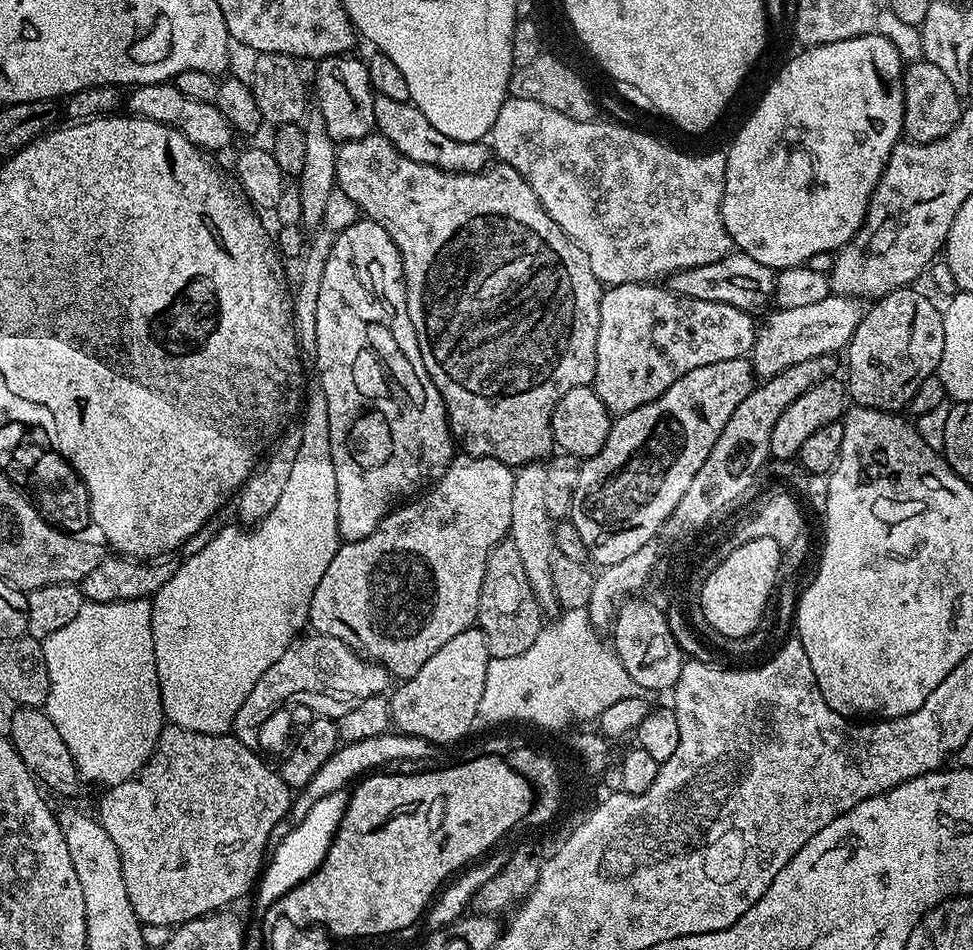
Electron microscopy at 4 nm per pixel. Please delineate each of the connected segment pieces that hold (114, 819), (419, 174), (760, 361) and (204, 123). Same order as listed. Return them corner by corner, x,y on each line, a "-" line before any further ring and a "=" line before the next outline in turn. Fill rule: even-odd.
168,724
160,732
156,751
142,765
140,771
126,782
113,784
105,791
108,793
100,800
98,819
106,830
106,834
110,834
110,842
114,842
114,846
118,850
122,862
122,878
126,882
126,894
130,898
130,906
137,918
140,919
141,925
153,924
156,928
164,928
167,924
179,926
186,923
187,920
227,909
235,900
240,900
247,892
249,895
253,891
262,871
262,865
265,863
266,853
269,851
270,830
274,830
274,826
278,826
278,822
286,814
294,795
293,789
289,788
287,782
281,778
279,771
275,767
271,768
270,765
264,764
260,754
259,751
245,746
232,734
215,736
205,732
186,730
177,724
=
373,134
357,140
345,140
336,150
336,188
344,192
356,203
367,219
378,222
390,234
394,246
398,246
404,267
406,286
406,310
418,338
418,350
426,366
426,374
439,390
448,408
448,426
452,430
455,443
460,444
470,456
492,456
498,462
509,466
523,466
540,462
553,451
552,411
554,406
574,386
589,386
596,369
596,347
598,346
598,314
602,285
590,270
590,258
567,236
546,214
538,194
509,164
496,162
482,172
443,172
440,168
426,166
406,158
385,136
=
829,294
821,302
814,302
813,305
796,306
775,309
764,322
759,325
756,332
755,344
750,353
752,368
757,377
767,378
777,376
782,370
790,366
798,366
798,362
810,362
810,358
835,355
836,351
843,351
853,336
854,330
864,313
863,306
855,297
838,296
=
165,82
162,84
138,84
127,93
126,108
131,115
141,116
147,120
153,120
159,124
170,126
174,130
181,132
194,146
198,146
205,153
220,152
223,148
228,148
232,144
234,129
231,122
220,113
219,108
211,99
188,98
178,90
175,82

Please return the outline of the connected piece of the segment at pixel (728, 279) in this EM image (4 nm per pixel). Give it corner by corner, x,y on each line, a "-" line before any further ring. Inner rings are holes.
733,250
726,258
718,262
709,262
706,266
694,266
681,272
674,272
667,277
667,287
686,298
702,298
702,302
726,302
726,306
738,306
738,310
759,313
759,308
771,305
776,290
776,272
754,262
746,253

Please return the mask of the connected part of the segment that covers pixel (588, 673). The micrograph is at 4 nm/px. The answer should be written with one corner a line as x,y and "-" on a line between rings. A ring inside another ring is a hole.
569,608
561,611
551,622
545,623
538,638
528,650
514,658
491,658
486,666
486,687
482,689
479,719
492,724
507,720
525,720
540,728
560,728
571,716
595,721
608,706
613,706
633,691
630,674
609,645
600,641
601,633
593,628
587,611

